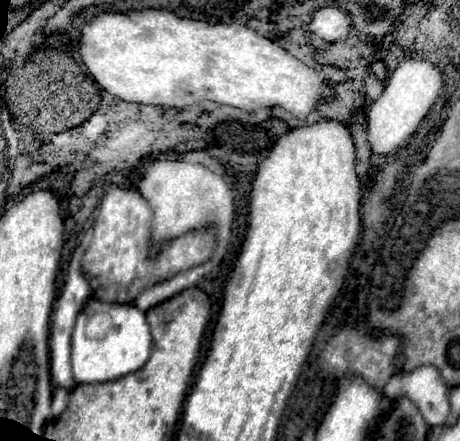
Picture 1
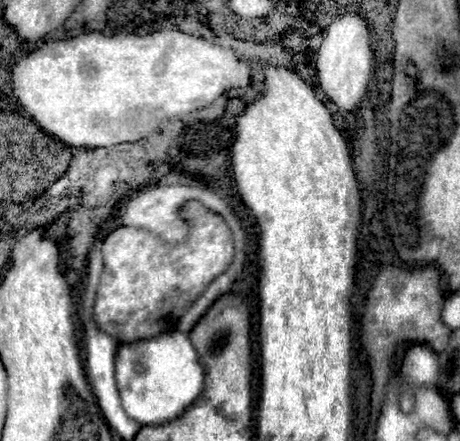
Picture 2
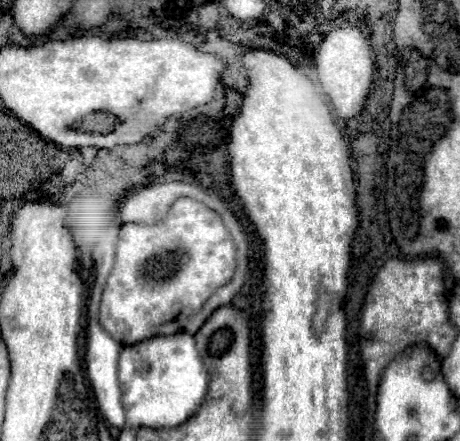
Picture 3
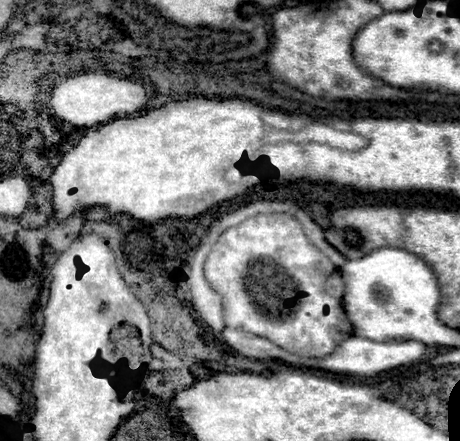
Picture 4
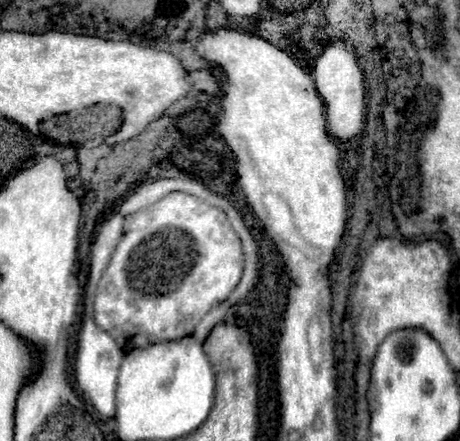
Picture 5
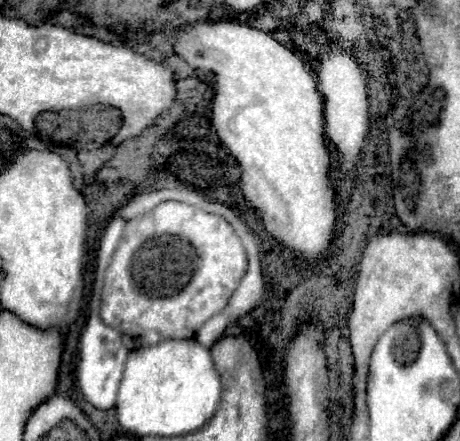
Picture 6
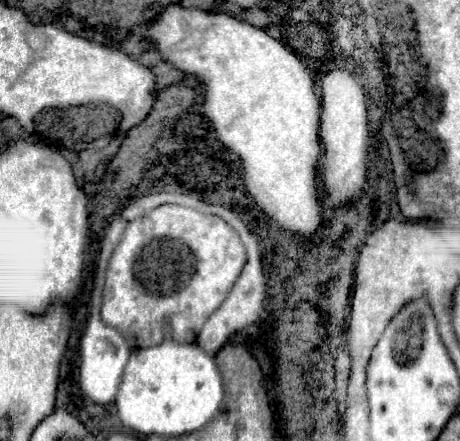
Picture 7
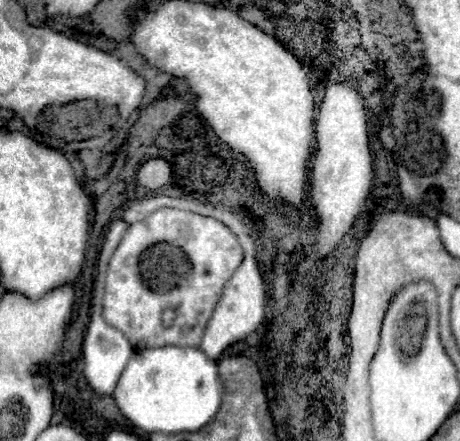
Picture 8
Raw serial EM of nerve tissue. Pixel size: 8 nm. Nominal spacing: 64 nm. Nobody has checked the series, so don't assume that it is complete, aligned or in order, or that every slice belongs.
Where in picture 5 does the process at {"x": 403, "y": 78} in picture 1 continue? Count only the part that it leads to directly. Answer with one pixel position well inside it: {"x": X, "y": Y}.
{"x": 340, "y": 82}

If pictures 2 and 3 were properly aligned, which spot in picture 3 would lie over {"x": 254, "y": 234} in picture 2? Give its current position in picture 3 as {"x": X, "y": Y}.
{"x": 253, "y": 241}

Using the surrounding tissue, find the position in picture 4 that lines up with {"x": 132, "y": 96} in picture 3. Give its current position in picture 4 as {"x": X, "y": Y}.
{"x": 100, "y": 311}

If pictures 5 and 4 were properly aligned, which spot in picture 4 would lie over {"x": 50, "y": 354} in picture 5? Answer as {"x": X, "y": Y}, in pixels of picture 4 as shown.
{"x": 353, "y": 405}

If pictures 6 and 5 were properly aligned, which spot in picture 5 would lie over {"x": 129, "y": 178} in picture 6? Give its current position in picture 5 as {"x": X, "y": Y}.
{"x": 131, "y": 172}

